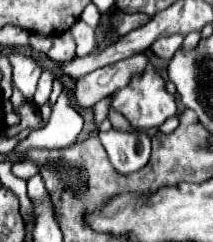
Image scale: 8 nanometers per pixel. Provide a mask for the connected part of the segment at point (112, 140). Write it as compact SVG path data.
M135 129L131 133L127 131L99 131L99 139L113 163L113 167L119 173L133 173L139 171L151 155L151 137L143 129Z

